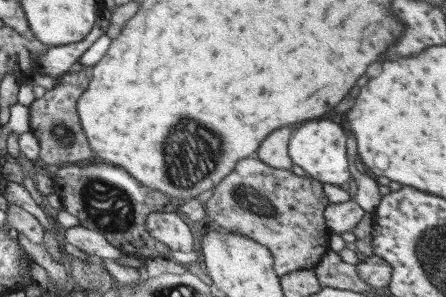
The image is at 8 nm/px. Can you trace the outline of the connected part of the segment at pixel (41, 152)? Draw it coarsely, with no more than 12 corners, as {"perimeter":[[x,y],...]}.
{"perimeter":[[67,72],[28,106],[39,162],[90,158],[76,101],[90,80]]}

